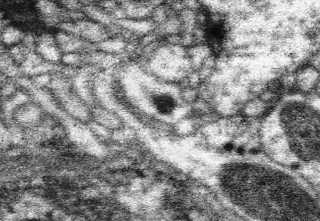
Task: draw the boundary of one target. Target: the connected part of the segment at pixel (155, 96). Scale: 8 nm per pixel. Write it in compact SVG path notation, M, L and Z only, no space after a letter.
M129 62L125 66L119 66L113 76L119 82L122 99L127 104L131 104L132 108L135 108L135 112L145 114L151 120L159 120L165 124L177 124L179 120L185 120L185 118L189 118L189 114L192 116L195 112L192 102L185 101L181 96L179 84L159 82L156 76L141 70L141 66L137 62Z

